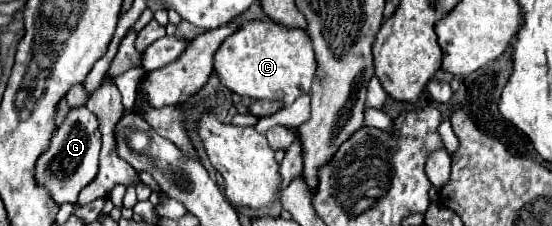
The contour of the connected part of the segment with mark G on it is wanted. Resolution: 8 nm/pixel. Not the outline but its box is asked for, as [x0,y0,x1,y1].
[37,106,101,206]

